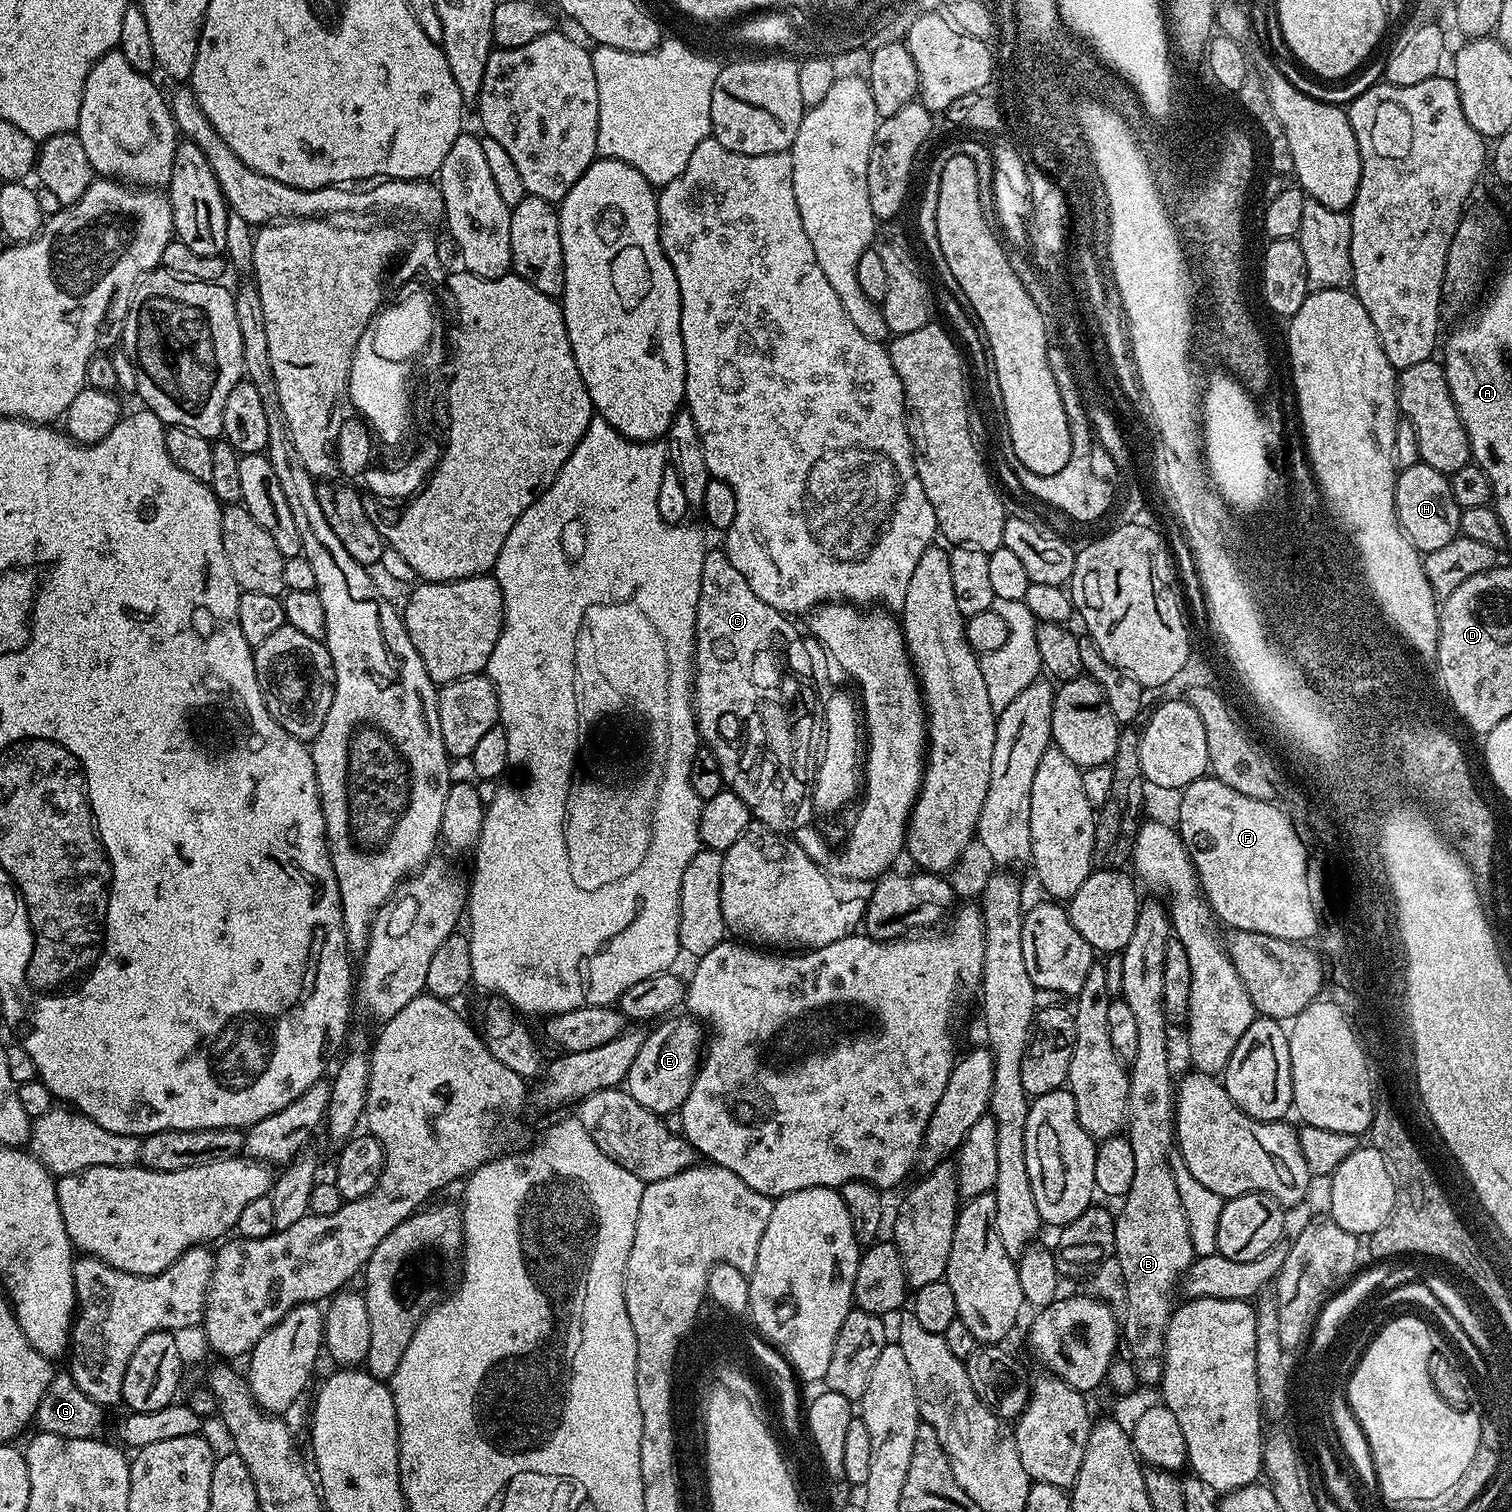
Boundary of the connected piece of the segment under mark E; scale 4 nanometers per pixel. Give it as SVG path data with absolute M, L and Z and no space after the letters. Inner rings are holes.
M665 1019L657 1023L653 1032L649 1031L642 1042L642 1050L638 1050L638 1058L634 1058L634 1066L630 1066L626 1091L638 1102L638 1106L646 1106L646 1110L663 1118L668 1112L677 1111L686 1102L686 1094L690 1094L690 1086L696 1077L696 1069L700 1067L702 1049L706 1044L706 1036L700 1033L701 1025L695 1019L672 1020Z

